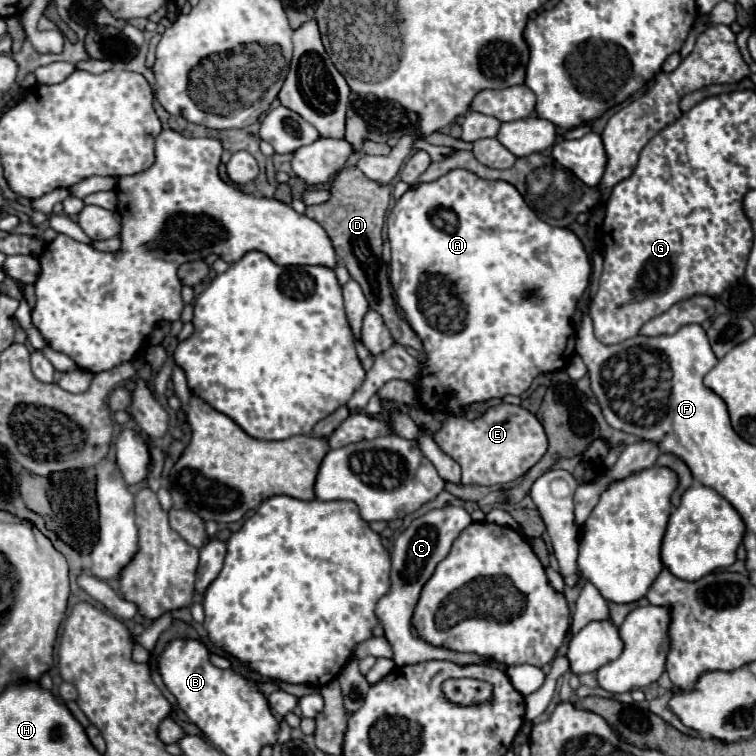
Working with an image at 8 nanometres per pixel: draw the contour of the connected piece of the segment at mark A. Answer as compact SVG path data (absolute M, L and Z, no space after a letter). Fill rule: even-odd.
M453 169L453 171L441 175L439 179L431 181L431 183L421 183L415 191L411 189L401 199L397 199L395 207L391 209L391 213L387 217L387 237L389 237L389 243L391 243L391 284L395 292L397 305L403 309L407 323L421 337L421 341L425 345L427 365L423 367L423 373L415 381L419 385L419 397L421 397L421 405L423 407L427 407L427 409L445 409L449 413L463 415L461 407L471 405L473 401L487 401L491 397L503 397L503 395L521 395L521 393L525 393L531 387L531 381L537 375L553 373L569 365L575 355L576 342L576 330L572 323L572 317L577 308L577 303L583 295L583 291L589 285L591 274L590 258L587 257L587 251L585 251L581 239L573 231L561 229L561 227L553 227L553 225L547 225L545 221L541 221L529 209L529 205L521 199L521 193L511 183L507 183L507 181L487 181L487 179L477 177L473 171ZM427 273L439 273L445 279L449 279L455 285L457 297L461 299L465 311L459 311L459 299L451 291L445 293L443 289L447 289L447 287L441 281L429 281L429 283L419 285L417 281L421 281ZM405 277L407 279L409 277L417 277L417 279L415 281L409 279L401 287L401 281Z

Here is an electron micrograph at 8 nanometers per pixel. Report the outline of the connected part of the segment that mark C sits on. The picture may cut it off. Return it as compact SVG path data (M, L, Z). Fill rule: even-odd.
M445 505L441 509L433 509L417 519L411 521L411 525L397 537L395 545L393 545L393 553L391 553L391 591L377 603L377 617L381 619L383 627L385 627L385 637L389 639L389 643L393 645L393 661L397 667L403 665L413 665L413 663L421 663L421 661L451 661L455 665L485 665L491 663L493 659L489 657L481 657L475 653L457 653L457 651L449 651L443 647L435 647L425 643L423 639L415 639L411 635L411 615L413 609L417 605L419 593L425 585L425 581L431 577L431 573L435 571L435 565L449 553L453 541L459 537L459 533L469 527L473 523L471 515L463 509L463 507L455 507L455 505Z

